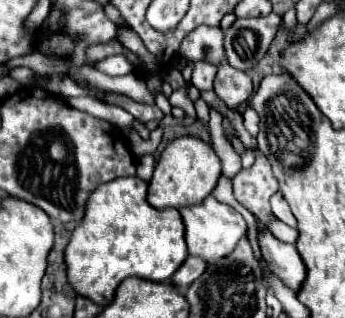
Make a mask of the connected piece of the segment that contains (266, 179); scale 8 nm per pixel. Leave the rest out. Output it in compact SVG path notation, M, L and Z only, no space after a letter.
M256 154L256 162L250 168L242 168L232 178L232 184L234 198L260 222L270 224L274 220L274 214L270 210L270 196L278 190L278 182L266 156Z

